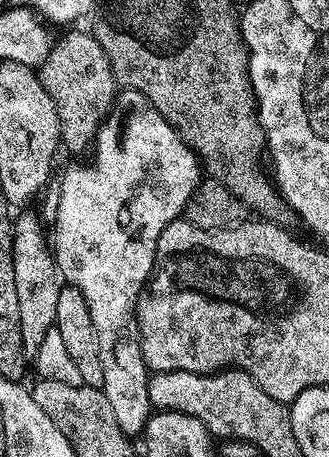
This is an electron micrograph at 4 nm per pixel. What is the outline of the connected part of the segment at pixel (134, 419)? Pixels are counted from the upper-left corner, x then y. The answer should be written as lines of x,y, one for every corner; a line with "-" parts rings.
122,88
115,95
114,105
106,113
106,119
98,125
98,134
94,137
92,143
93,152
94,161
91,164
72,165
63,174
62,185
56,189
58,210
52,216
52,220
54,220
54,232
52,228
54,261
58,263
58,270
63,281
69,287
80,290
84,302
88,302
88,310
92,314
92,326
96,330
96,342
100,346
100,366
104,366
104,382
101,386
102,393
106,395
108,402
112,402
112,414
116,414
116,423
120,425
120,430
124,430
124,434
128,437
137,438
137,436
141,437
145,433
146,423
150,421
152,415
150,399
148,398
148,382
150,381
151,373
148,371
142,357
142,343
138,340
138,298
142,295
143,288
147,287
153,273
156,246
164,226
179,219
185,213
188,198
192,198
192,194
200,182
200,161
192,149
178,137
178,132
171,124
151,106
148,98
144,98
144,94
140,94
131,88

